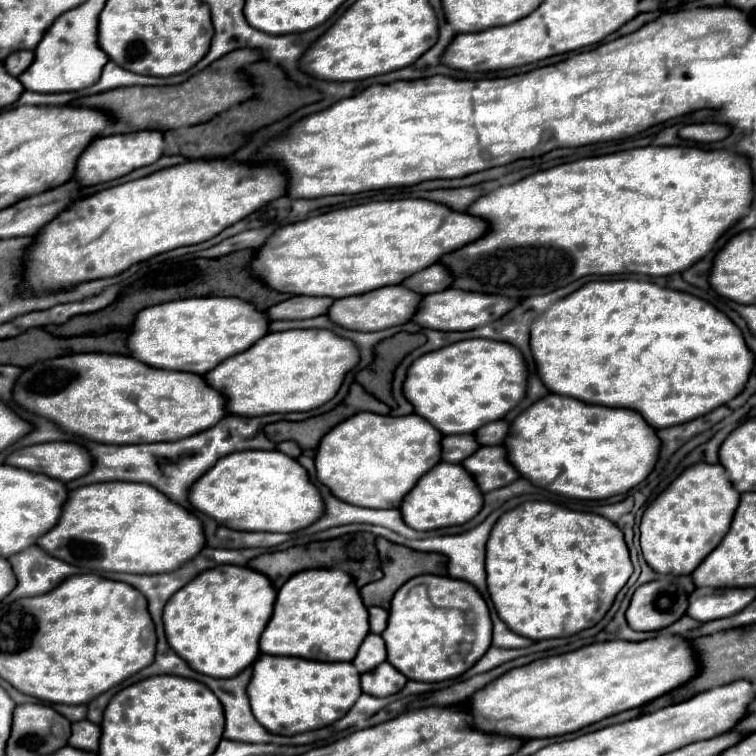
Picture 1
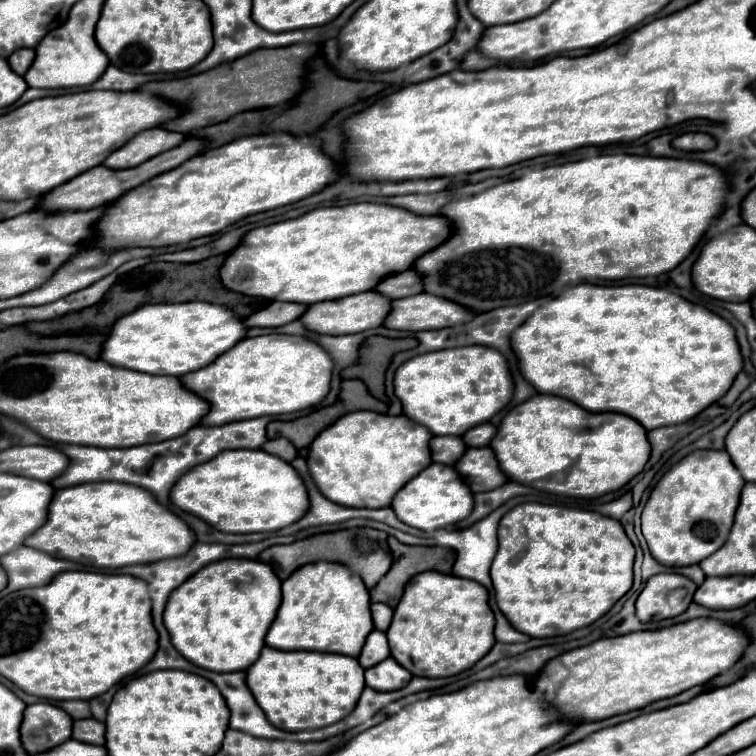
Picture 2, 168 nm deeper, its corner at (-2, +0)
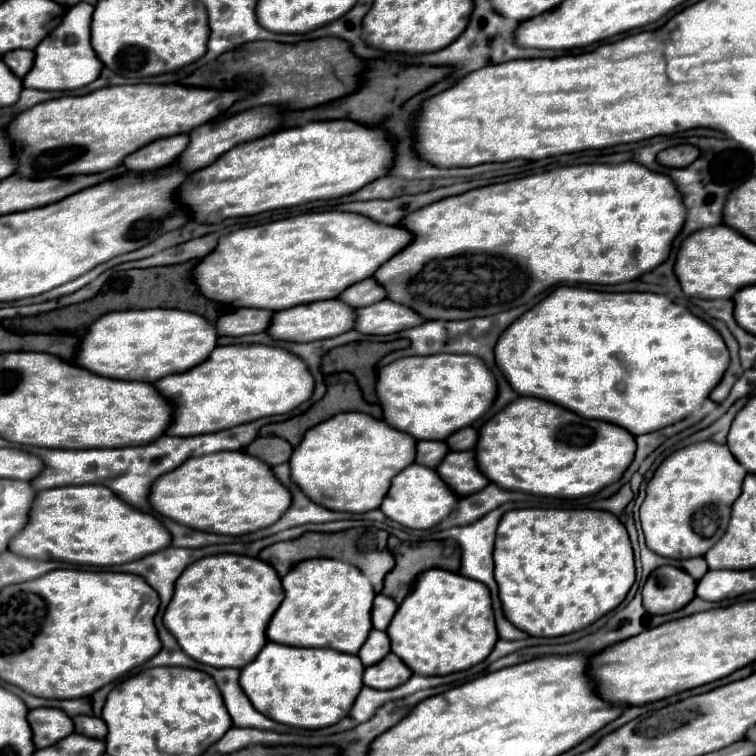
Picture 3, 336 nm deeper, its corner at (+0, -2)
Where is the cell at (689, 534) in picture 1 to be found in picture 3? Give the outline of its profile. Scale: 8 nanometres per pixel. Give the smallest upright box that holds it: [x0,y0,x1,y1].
[640,442,746,560]

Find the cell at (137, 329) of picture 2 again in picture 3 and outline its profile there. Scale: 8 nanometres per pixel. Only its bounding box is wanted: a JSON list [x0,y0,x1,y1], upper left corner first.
[76,308,216,384]

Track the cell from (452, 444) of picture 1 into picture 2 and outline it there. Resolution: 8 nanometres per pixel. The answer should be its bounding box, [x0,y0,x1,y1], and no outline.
[430,436,466,466]

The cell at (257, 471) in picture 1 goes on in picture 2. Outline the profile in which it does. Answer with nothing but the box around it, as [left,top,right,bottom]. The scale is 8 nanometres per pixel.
[170,450,310,534]

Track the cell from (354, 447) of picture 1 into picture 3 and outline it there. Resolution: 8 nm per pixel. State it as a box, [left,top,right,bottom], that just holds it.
[290,412,416,514]

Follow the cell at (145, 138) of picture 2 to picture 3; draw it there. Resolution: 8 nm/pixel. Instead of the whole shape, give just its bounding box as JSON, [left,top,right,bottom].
[122,134,190,172]

